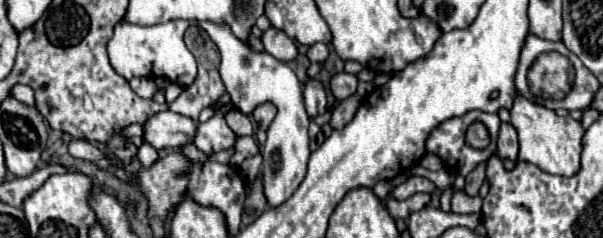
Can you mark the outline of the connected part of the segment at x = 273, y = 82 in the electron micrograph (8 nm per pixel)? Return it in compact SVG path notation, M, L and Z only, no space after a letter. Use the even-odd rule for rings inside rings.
M201 21L199 27L205 29L209 39L217 45L221 53L221 65L219 73L227 87L227 93L231 95L233 105L237 107L239 99L245 101L271 101L279 111L273 119L271 127L267 129L267 143L261 151L263 155L263 191L267 197L267 205L271 209L283 205L295 189L301 185L307 173L309 161L309 115L303 107L303 91L299 87L297 75L287 63L277 61L269 53L255 53L239 41L227 25L215 25L209 21Z

